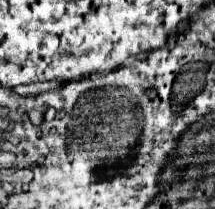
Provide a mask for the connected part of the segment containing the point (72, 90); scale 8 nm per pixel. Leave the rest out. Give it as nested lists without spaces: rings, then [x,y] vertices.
[[[77,82],[67,83],[63,87],[63,98],[64,98],[64,106],[63,110],[65,114],[70,115],[70,111],[72,111],[72,107],[74,107],[74,103],[78,100],[82,92],[77,91],[76,89]]]

